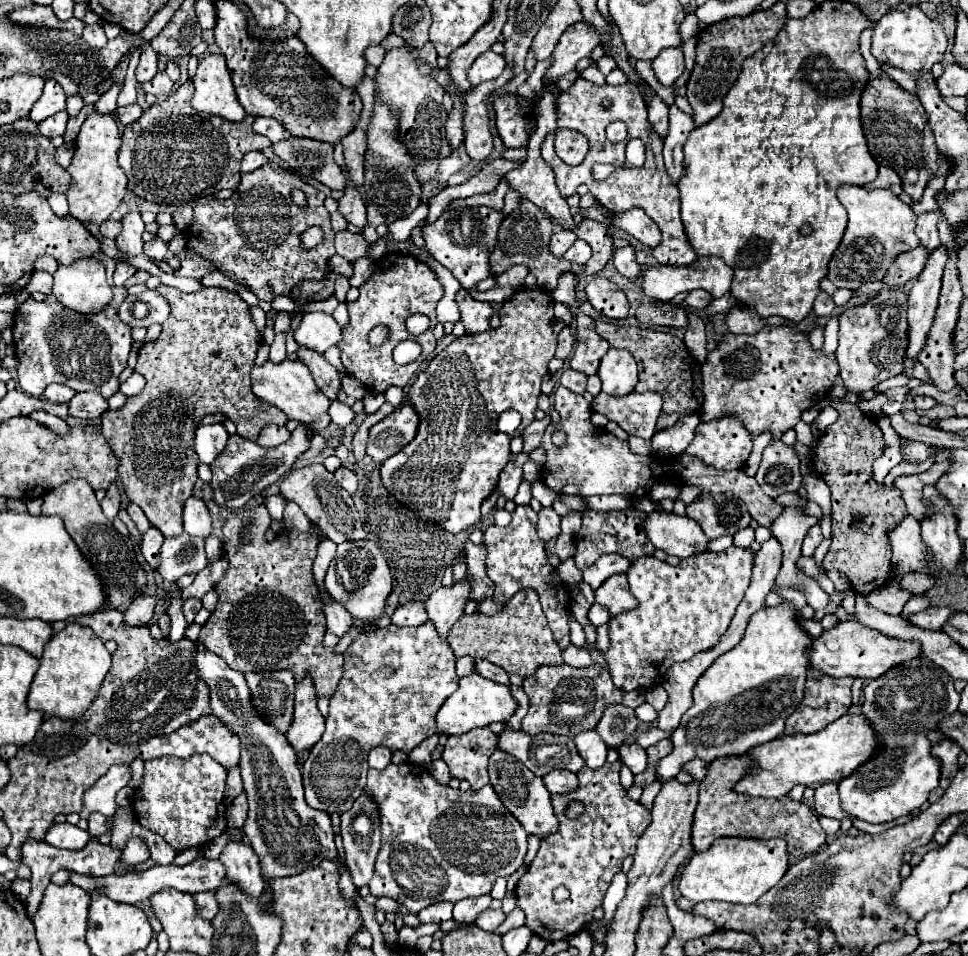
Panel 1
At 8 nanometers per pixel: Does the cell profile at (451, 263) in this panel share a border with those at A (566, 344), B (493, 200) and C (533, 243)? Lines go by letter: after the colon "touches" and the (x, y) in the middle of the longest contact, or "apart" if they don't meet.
A: apart
B: touches (474, 207)
C: touches (494, 248)

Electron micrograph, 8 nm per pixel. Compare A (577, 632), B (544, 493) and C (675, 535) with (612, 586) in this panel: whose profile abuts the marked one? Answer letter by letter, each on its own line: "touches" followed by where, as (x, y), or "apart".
A: apart
B: apart
C: apart

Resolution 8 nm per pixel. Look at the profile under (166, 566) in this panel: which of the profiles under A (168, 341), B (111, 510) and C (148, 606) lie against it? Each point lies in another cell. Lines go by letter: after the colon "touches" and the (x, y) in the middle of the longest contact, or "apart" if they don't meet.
A: touches (175, 535)
B: apart
C: apart

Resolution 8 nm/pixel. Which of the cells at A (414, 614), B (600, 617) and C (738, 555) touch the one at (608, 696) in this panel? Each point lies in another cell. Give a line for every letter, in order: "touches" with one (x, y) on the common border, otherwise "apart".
A: apart
B: apart
C: touches (615, 683)

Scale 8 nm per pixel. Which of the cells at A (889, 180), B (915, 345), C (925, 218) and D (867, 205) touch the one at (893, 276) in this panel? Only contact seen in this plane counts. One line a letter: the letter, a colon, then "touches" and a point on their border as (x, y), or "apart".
A: apart
B: touches (924, 266)
C: touches (925, 248)
D: touches (897, 257)

